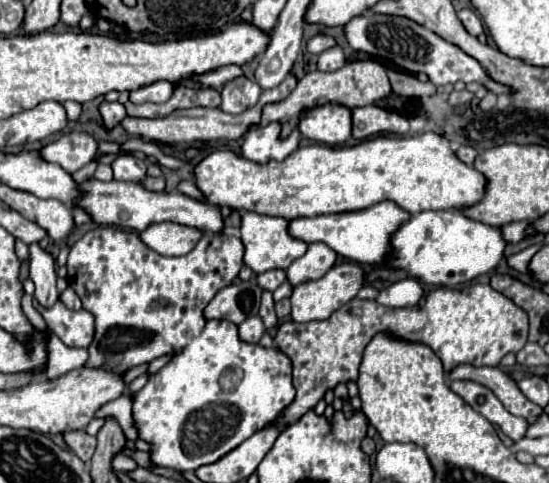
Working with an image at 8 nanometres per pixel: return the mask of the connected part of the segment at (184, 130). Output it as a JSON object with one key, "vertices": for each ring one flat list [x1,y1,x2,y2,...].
{"vertices":[[292,74,286,76,286,80,272,90,264,90,260,94,260,100,256,104,256,108,248,108,246,112,232,116,222,112,220,108,190,108,190,110,176,110,172,112,168,118,154,118,154,120,144,120,144,118,124,118,122,126,126,132,134,134,134,136,142,136,144,140,154,140,154,142,164,142,164,144,174,144,174,146,190,146,196,140,204,142,204,140,238,140,242,138,252,126,260,124,262,118,262,108,266,104,276,104,282,102,292,90,296,88,296,78]]}

